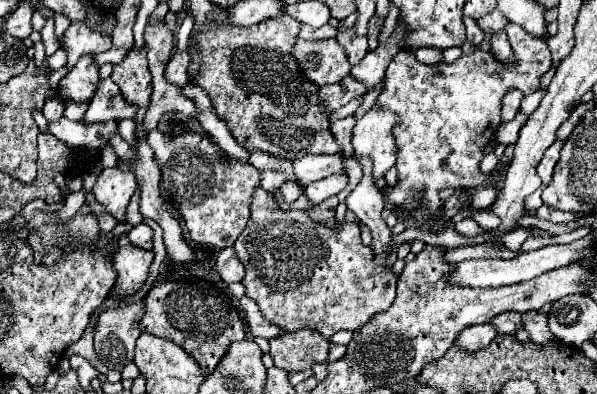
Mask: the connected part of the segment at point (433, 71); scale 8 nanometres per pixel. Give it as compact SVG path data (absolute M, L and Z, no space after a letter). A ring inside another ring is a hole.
M508 23L504 31L514 51L512 63L498 61L492 51L474 49L450 65L422 65L412 51L402 49L386 69L376 105L394 111L400 123L392 131L398 147L398 187L384 191L384 197L398 209L408 211L420 225L432 225L440 219L440 189L478 187L488 181L488 177L478 171L478 163L484 145L496 138L504 95L510 89L538 91L540 77L552 67L550 49L544 39L532 37L516 23ZM474 105L476 111L472 115L472 111L466 109Z

